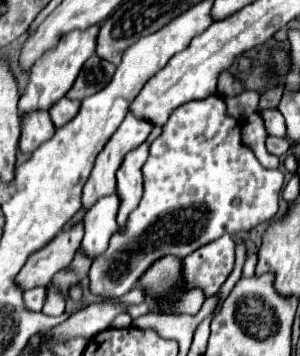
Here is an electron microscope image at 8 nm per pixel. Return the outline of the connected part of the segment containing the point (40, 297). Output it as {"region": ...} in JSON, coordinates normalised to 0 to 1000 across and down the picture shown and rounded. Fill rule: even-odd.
{"region":[[[103,809],[83,820],[83,860],[97,860],[97,871],[137,871],[143,848],[150,848],[150,809]]]}

